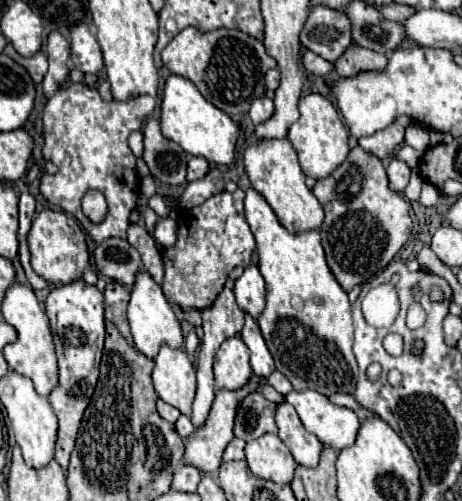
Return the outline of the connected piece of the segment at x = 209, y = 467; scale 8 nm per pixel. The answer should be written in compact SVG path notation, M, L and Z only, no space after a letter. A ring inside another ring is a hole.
M252 377L250 383L238 391L218 391L216 393L216 399L210 407L210 413L204 421L202 427L198 427L192 435L188 435L184 439L184 457L182 457L182 463L184 465L192 465L196 467L198 471L202 473L214 473L218 469L218 465L222 463L222 453L226 449L226 445L234 439L234 409L238 407L238 397L242 397L242 393L250 393L250 389L260 389L260 379L258 377Z

